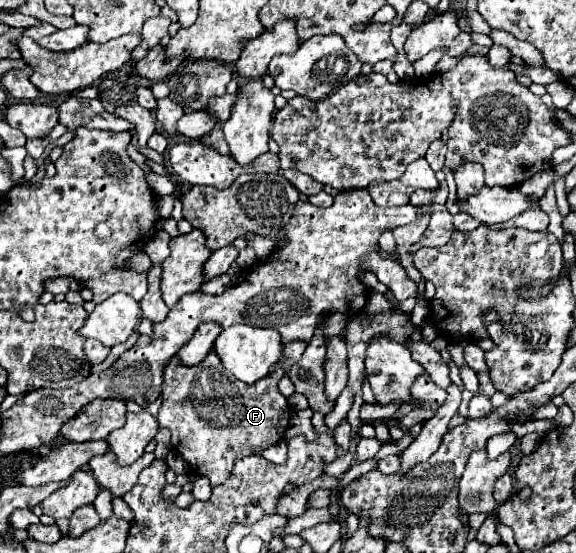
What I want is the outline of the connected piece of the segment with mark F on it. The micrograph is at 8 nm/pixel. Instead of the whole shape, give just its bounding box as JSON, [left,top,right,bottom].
[158,350,292,486]

